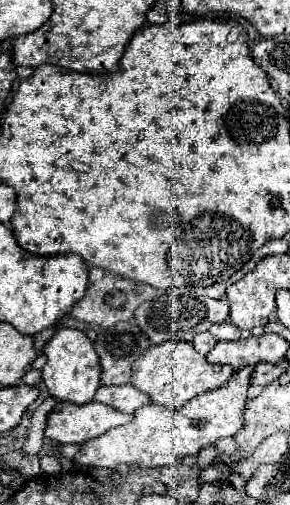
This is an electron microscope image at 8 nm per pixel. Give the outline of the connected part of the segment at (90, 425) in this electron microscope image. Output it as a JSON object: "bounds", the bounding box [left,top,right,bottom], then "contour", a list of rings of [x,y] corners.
{"bounds":[44,400,132,444],"contour":[[[96,400],[82,406],[58,402],[46,418],[44,436],[60,444],[82,444],[130,420],[132,414],[122,414]]]}

